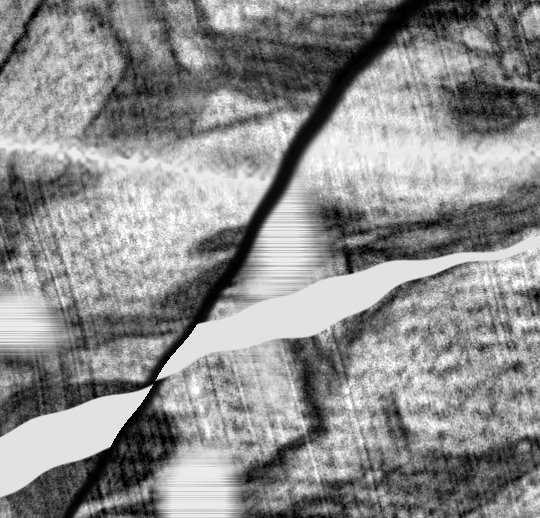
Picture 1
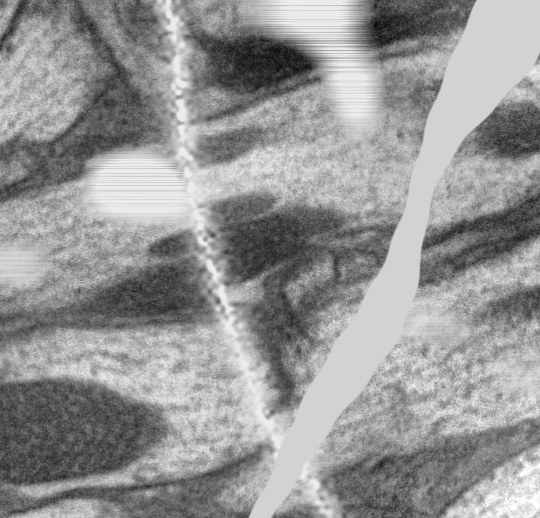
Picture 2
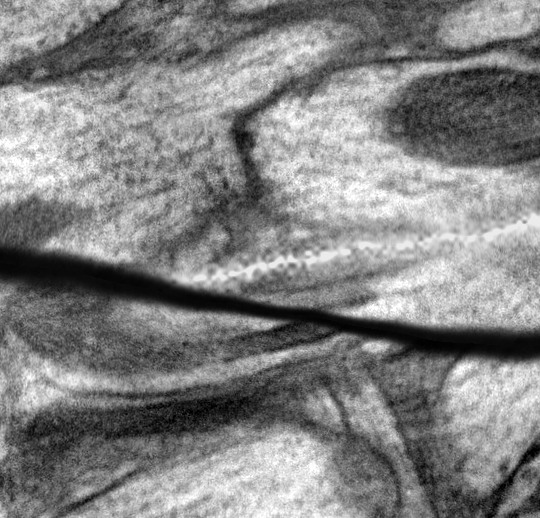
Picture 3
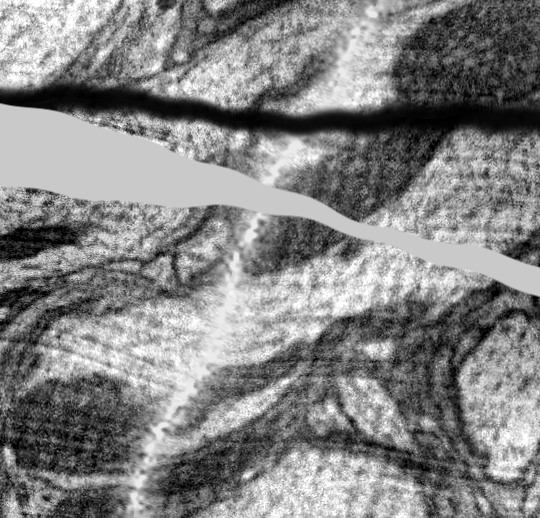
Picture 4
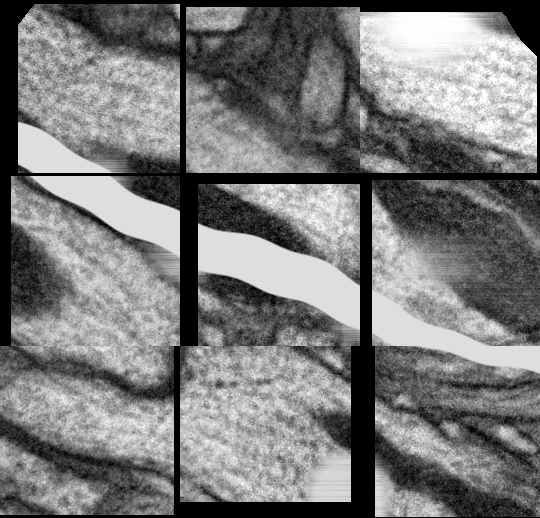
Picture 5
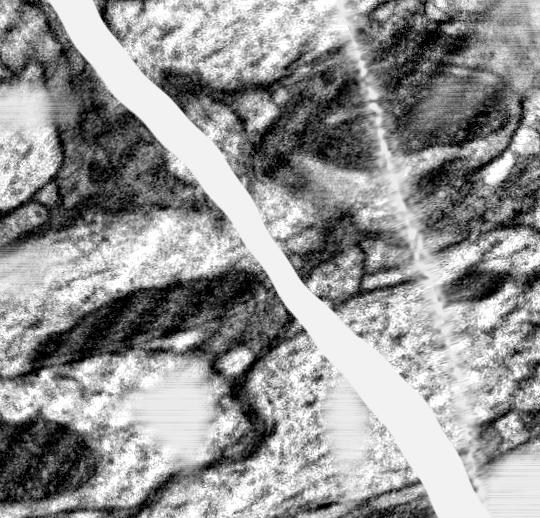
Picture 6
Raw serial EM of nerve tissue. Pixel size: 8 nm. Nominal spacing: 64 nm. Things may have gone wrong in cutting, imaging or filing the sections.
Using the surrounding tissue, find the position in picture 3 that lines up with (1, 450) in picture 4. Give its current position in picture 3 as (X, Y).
(4, 326)

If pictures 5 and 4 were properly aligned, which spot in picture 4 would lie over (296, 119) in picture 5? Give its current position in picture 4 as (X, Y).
(355, 351)

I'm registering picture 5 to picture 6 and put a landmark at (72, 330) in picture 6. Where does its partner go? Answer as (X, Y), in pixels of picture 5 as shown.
(130, 155)

